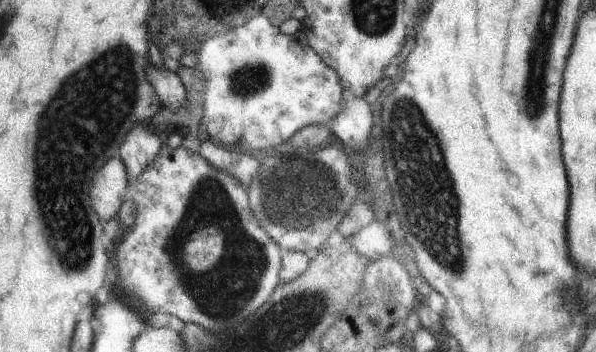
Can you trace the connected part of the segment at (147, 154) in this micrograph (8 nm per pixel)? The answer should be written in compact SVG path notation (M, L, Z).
M136 123L126 133L118 147L118 158L124 165L127 179L134 180L153 161L155 154L160 150L160 141L154 133L150 133L146 124Z

